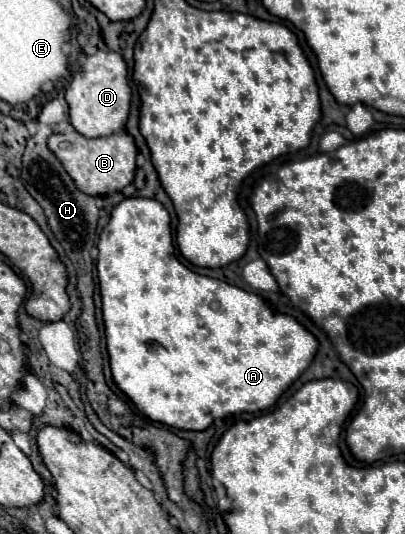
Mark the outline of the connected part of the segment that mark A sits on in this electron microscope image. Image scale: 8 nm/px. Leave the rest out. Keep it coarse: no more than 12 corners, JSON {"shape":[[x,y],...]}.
{"shape":[[124,199],[98,241],[112,379],[156,423],[264,411],[318,341],[174,255]]}

